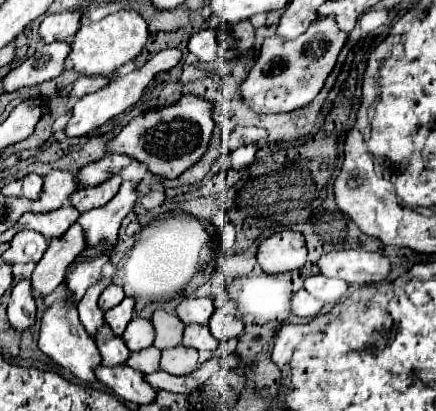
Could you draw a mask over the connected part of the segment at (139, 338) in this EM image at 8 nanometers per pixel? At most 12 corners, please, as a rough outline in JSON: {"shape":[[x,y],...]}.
{"shape":[[135,317],[123,341],[131,351],[153,345],[153,323]]}

